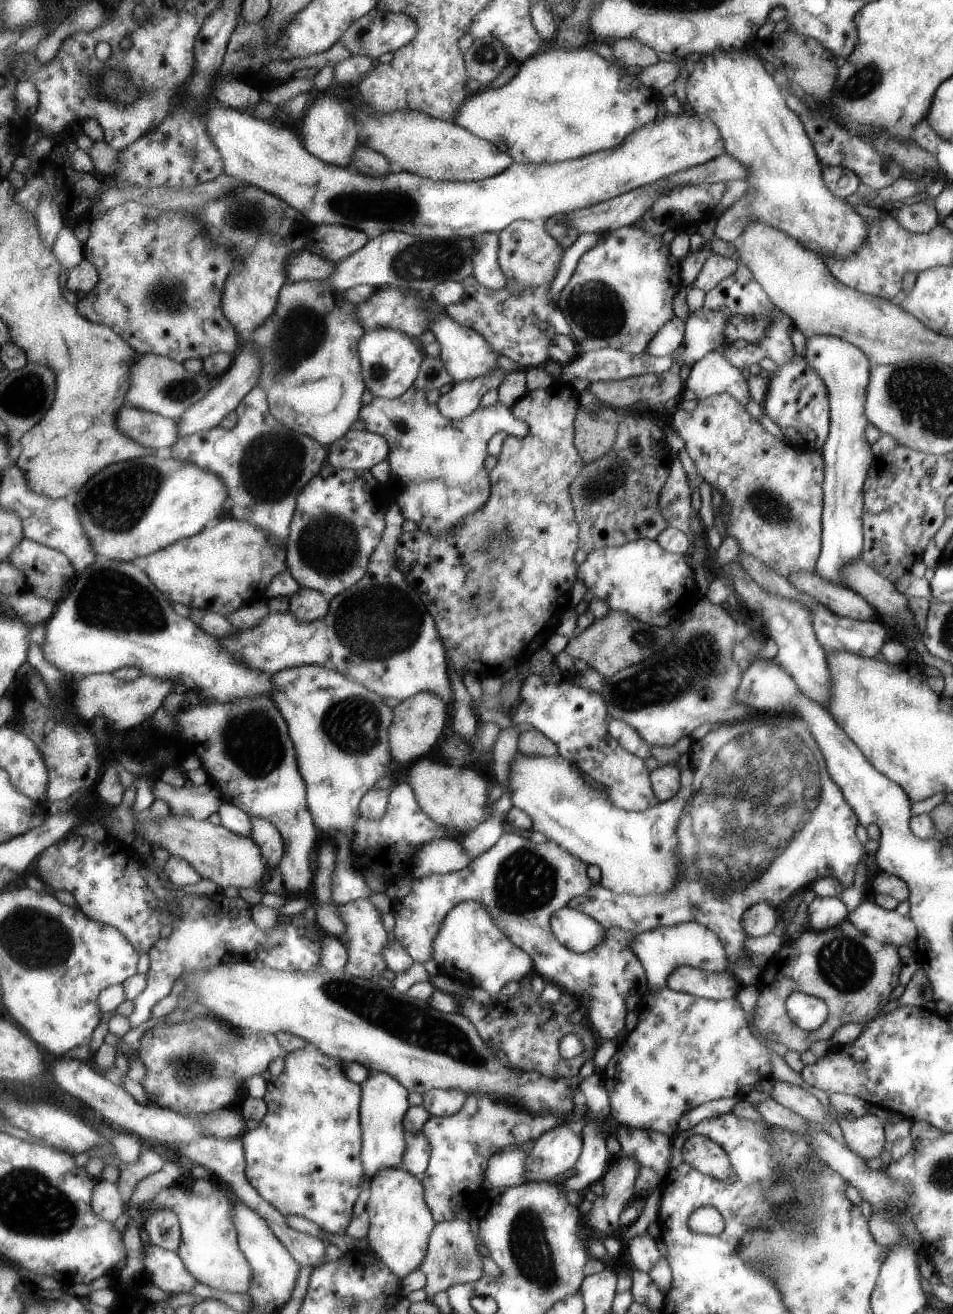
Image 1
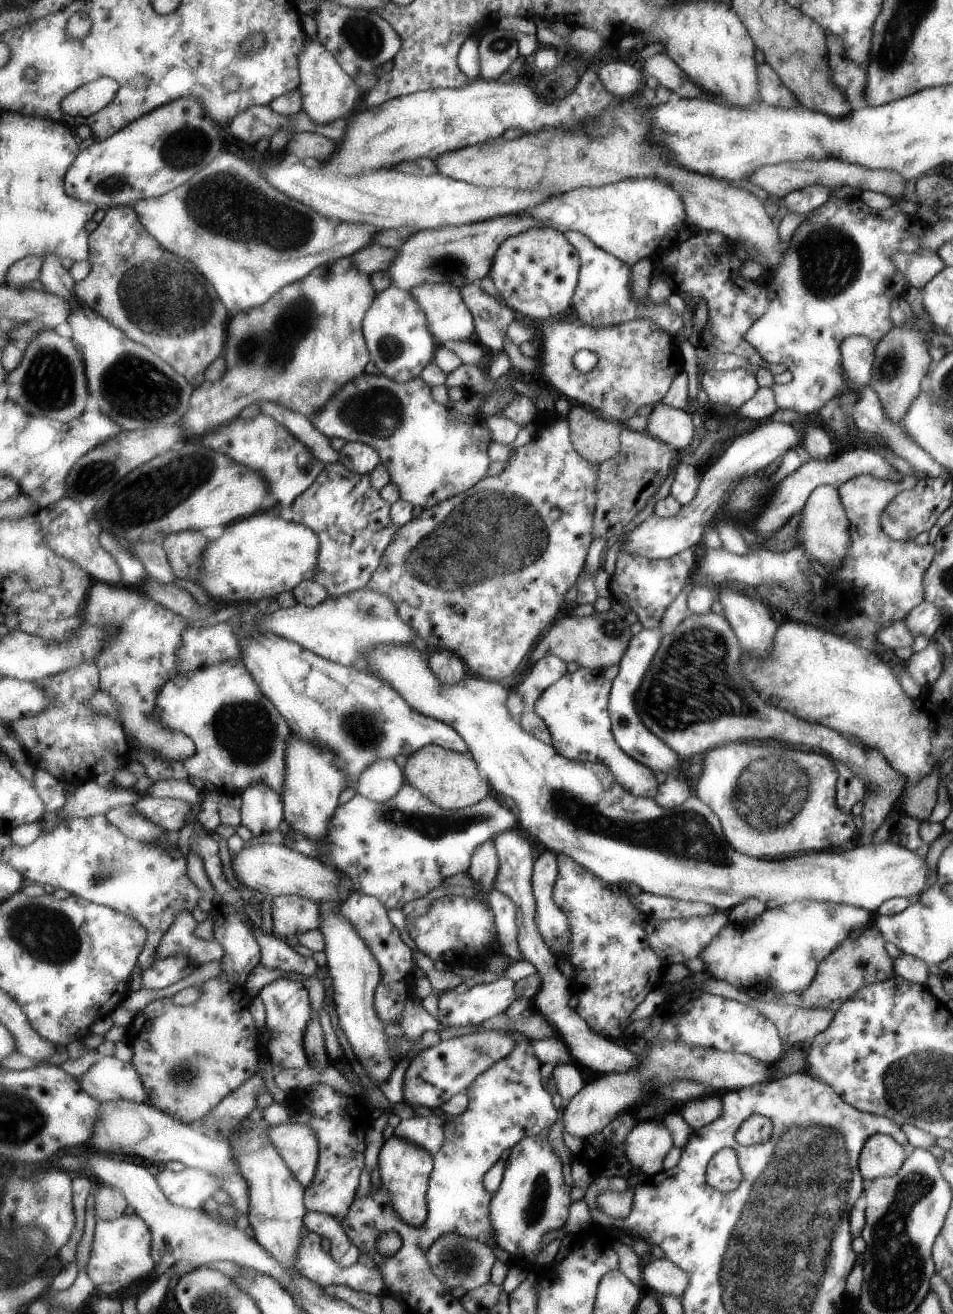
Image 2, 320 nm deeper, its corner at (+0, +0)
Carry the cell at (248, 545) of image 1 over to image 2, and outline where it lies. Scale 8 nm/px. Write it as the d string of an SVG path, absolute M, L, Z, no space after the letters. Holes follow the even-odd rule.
M263 511L230 523L222 536L213 538L202 553L202 578L192 582L219 602L236 602L238 605L257 603L261 598L293 591L304 580L313 579L318 572L319 555L319 535L311 527L293 520L288 522L273 511Z

